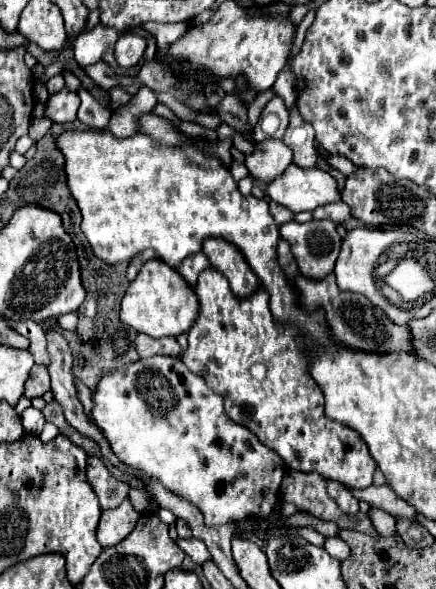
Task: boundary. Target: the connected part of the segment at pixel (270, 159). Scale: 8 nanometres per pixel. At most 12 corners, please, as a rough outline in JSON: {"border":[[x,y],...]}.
{"border":[[281,140],[255,142],[245,156],[249,174],[277,178],[293,152]]}

